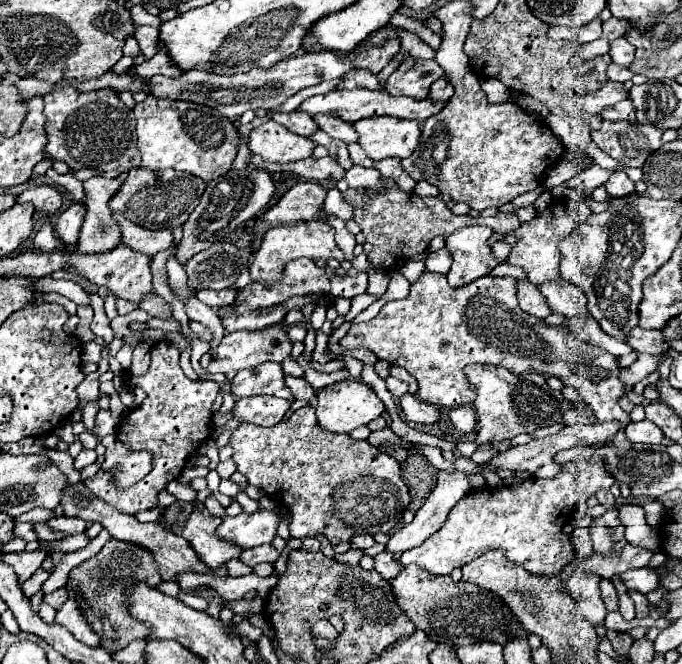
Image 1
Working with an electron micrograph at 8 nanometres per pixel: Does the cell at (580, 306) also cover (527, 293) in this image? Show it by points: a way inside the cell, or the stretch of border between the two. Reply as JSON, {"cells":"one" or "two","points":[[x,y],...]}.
{"cells":"two","points":[[538,286],[541,295],[543,295],[544,297],[544,300],[547,301],[547,303],[550,305],[552,313]]}

